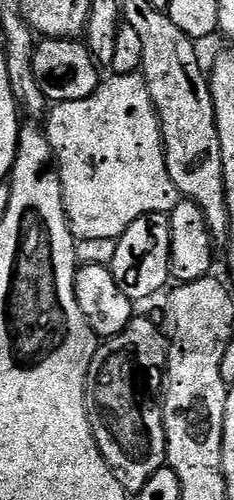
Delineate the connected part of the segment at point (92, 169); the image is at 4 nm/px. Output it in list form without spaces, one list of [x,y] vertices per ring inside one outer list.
[[[122,72],[102,80],[88,99],[56,101],[46,114],[45,132],[55,152],[68,224],[76,240],[113,239],[125,232],[141,215],[170,214],[181,194],[165,165],[159,117],[143,75]]]

